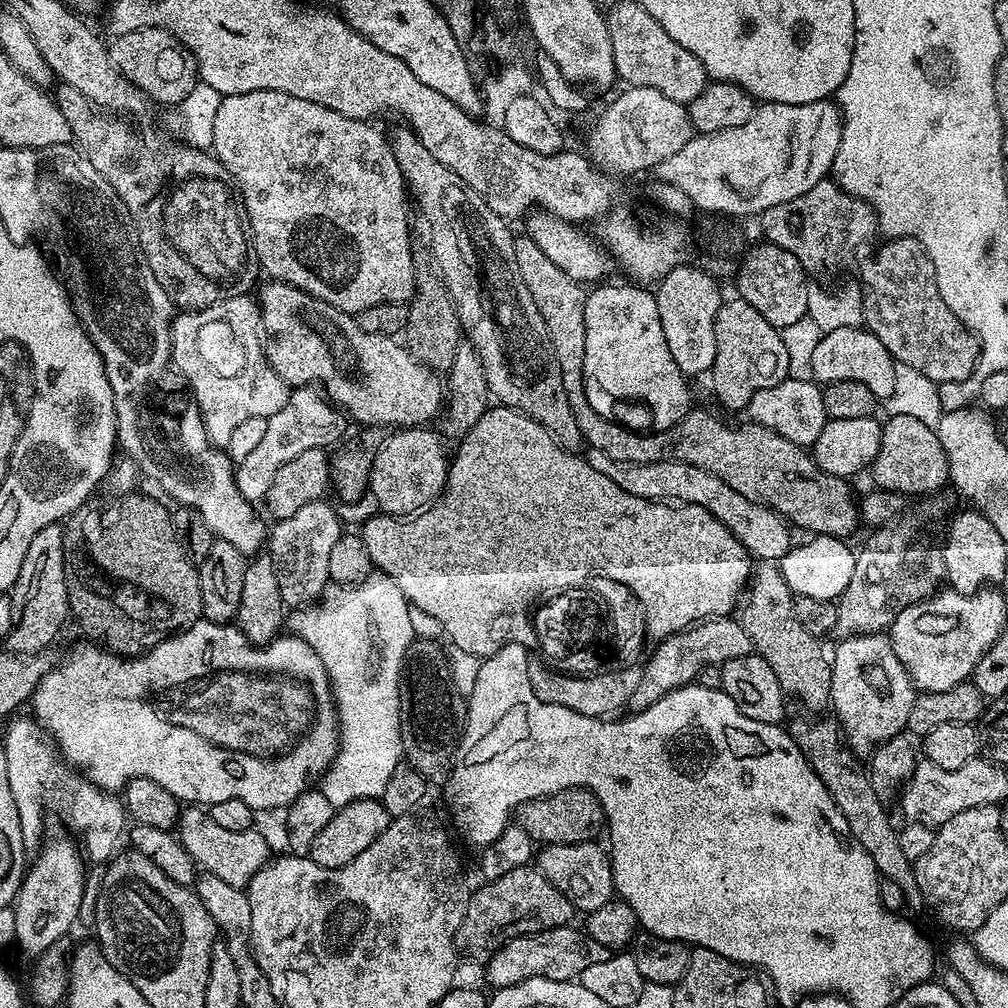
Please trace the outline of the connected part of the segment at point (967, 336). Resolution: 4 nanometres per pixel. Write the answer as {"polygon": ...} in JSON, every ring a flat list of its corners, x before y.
{"polygon":[[897,236,885,241,860,268,858,291,864,298,864,324,868,331,876,335,886,350,890,350,897,363,912,366,940,386,964,380,968,375,971,377,976,370,976,359,980,356,980,344,976,341,976,335,956,317,954,310,942,302,926,250,915,236]]}

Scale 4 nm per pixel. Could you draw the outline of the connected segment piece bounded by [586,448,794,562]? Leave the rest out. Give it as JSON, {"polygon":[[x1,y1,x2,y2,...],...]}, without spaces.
{"polygon":[[593,448,587,449,586,459,590,462,590,466,594,466,594,470,598,470,598,474,606,474,610,482,614,482,619,488,638,498,679,502,681,505,697,504,710,510,710,514,714,514,718,522,726,525,742,542,744,549,757,561,778,562,787,554,789,548,793,547,793,529,779,512,774,512,764,507,763,504,755,504,750,498,738,494,734,486,726,486,722,478,714,478,714,474,706,470,698,470,698,466,690,466,677,460,654,462,653,464,618,462,607,454,602,454,602,450]]}

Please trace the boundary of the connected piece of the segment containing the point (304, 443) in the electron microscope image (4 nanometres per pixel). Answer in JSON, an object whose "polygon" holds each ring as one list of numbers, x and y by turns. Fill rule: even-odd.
{"polygon":[[297,387,289,395,286,406,282,406,278,414,268,417,268,429,262,443,235,465,236,485,242,498,263,501,266,490,270,490,270,482,274,482,274,474,278,474,286,462,291,462,297,454,303,454,306,450,327,449,328,444,334,443,343,434,344,424,345,417,315,387]]}

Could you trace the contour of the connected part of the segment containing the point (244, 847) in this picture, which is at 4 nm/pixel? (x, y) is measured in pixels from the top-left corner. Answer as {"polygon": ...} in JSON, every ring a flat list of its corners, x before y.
{"polygon":[[200,806,185,807,181,811,178,825,180,841,190,854,193,863,203,869,207,875,217,876,222,878,222,882,230,882,230,886,242,889,247,889,248,884,254,878,254,874,258,874,258,870,263,868,270,859,268,840,262,833,256,831,255,827,250,827,246,830,222,830,222,826,218,826,218,822,214,822,214,818,210,818,207,811]]}

